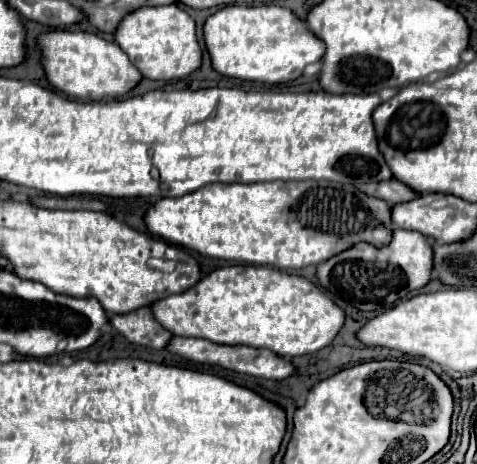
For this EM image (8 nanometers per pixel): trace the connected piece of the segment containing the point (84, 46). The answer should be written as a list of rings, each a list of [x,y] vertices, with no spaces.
[[[76,30],[76,32],[48,32],[38,40],[44,52],[44,70],[48,80],[68,96],[80,100],[104,100],[104,98],[126,98],[140,82],[142,74],[136,72],[134,64],[118,44],[108,42],[96,34]]]

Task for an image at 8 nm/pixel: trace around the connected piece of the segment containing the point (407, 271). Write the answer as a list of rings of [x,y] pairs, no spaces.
[[[394,230],[394,238],[388,246],[380,250],[372,244],[356,244],[350,250],[332,256],[330,260],[318,264],[318,284],[326,292],[334,292],[334,302],[346,310],[348,320],[342,332],[336,336],[334,344],[348,344],[348,346],[362,346],[356,340],[358,328],[362,328],[374,316],[386,312],[396,300],[404,300],[408,292],[424,288],[432,278],[434,256],[432,256],[432,242],[430,238],[410,232],[410,230]]]

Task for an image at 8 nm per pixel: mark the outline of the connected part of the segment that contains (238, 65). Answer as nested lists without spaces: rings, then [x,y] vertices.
[[[276,4],[226,6],[206,20],[204,40],[216,72],[264,84],[282,84],[300,78],[304,68],[320,62],[326,52],[326,44],[306,24],[302,26],[290,8]]]

